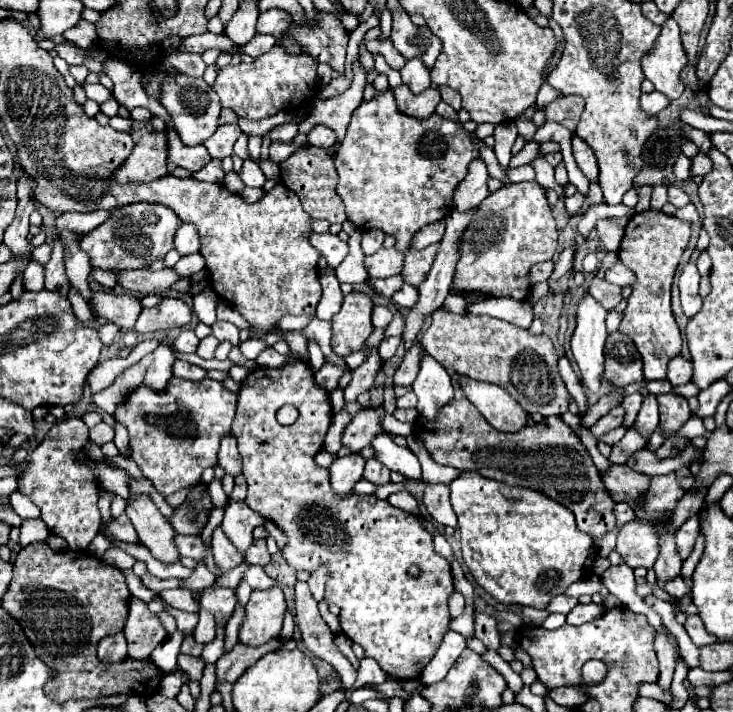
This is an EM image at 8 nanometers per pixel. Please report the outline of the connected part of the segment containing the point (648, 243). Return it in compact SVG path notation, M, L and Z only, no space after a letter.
M646 210L646 212L634 214L628 220L628 226L618 250L618 258L622 260L622 264L628 266L638 278L636 284L632 286L632 296L628 298L628 306L622 312L624 316L620 322L620 332L630 336L638 352L642 354L646 380L666 378L668 362L680 354L682 338L670 310L670 288L672 288L672 278L680 262L680 256L688 246L690 232L692 232L690 222L684 222L676 216L668 216L664 212Z

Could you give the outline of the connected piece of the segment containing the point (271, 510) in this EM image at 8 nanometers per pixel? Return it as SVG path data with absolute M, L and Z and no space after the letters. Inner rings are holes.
M288 354L290 356L290 362L282 368L270 368L268 370L268 378L266 378L266 368L254 368L246 380L242 382L242 388L238 392L238 410L236 410L236 418L232 422L232 434L234 438L238 440L238 450L244 458L244 478L248 482L248 496L246 496L246 504L260 512L264 518L276 522L276 526L288 536L288 546L286 550L282 552L284 558L288 560L288 564L296 570L316 570L320 564L328 564L330 566L330 578L326 582L326 602L328 604L336 604L340 608L340 626L342 626L342 632L356 644L360 644L364 648L364 654L374 658L380 668L390 674L390 676L396 676L400 680L414 680L414 678L420 678L420 672L422 668L430 662L430 658L434 656L434 652L438 650L440 642L442 642L442 636L448 632L448 622L450 622L450 614L448 614L448 598L450 594L454 592L454 584L452 584L452 574L450 574L450 564L438 556L434 552L434 534L426 530L424 526L424 518L422 516L414 516L402 508L396 508L392 506L388 500L378 500L376 496L358 496L358 494L348 494L348 496L336 496L332 490L330 490L330 474L328 474L328 468L318 468L314 464L314 454L322 448L324 444L324 436L326 436L326 430L332 422L332 406L330 406L330 398L324 394L324 390L320 390L316 384L314 384L314 374L310 370L310 366L306 362L300 362L294 354ZM284 404L294 404L300 412L298 420L290 426L282 426L278 420L276 420L276 410L282 408ZM410 566L418 566L420 568L420 574L418 576L410 576L408 574L408 568Z

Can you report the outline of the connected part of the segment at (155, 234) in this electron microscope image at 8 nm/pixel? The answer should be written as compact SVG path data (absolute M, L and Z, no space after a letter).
M138 202L138 204L124 206L122 210L116 212L126 212L126 214L114 214L96 230L88 232L80 242L80 248L88 254L92 268L100 268L108 272L146 268L154 260L164 258L168 250L172 250L174 232L178 228L178 216L172 210L160 204Z

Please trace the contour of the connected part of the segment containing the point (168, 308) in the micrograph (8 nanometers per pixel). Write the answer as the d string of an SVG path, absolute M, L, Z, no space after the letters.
M162 298L162 302L154 308L144 308L134 324L134 330L140 334L150 334L168 328L182 328L190 322L192 310L186 306L182 298Z

